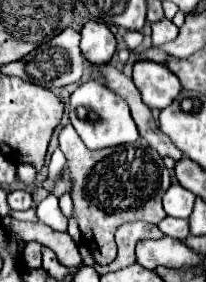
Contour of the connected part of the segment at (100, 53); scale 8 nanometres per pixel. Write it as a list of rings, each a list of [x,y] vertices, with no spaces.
[[[86,22],[82,28],[82,54],[88,62],[102,66],[108,64],[116,52],[116,38],[106,24],[100,22]]]

